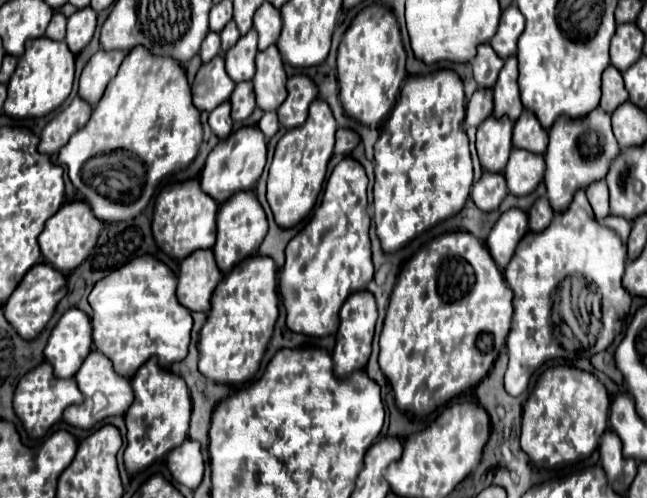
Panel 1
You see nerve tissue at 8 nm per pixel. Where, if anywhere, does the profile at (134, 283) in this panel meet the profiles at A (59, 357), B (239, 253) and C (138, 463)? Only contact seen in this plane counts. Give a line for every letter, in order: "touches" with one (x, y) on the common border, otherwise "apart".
A: touches (92, 332)
B: apart
C: touches (146, 361)

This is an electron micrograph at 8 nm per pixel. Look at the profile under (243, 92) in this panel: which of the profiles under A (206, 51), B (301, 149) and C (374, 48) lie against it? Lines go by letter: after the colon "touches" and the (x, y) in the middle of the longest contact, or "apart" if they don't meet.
A: apart
B: apart
C: apart

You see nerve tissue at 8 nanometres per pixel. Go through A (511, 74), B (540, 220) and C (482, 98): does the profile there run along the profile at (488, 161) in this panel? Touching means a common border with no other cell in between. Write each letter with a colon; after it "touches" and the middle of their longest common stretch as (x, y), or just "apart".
A: touches (502, 117)
B: apart
C: touches (484, 119)

